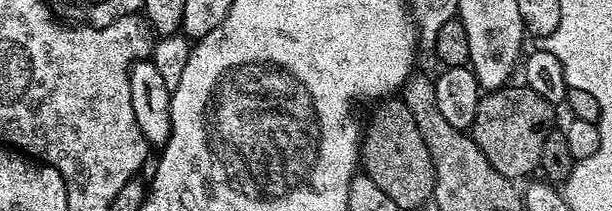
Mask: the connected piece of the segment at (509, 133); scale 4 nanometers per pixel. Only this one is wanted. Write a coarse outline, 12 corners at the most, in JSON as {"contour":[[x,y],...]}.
{"contour":[[525,84],[484,93],[469,133],[501,176],[539,170],[556,107]]}

